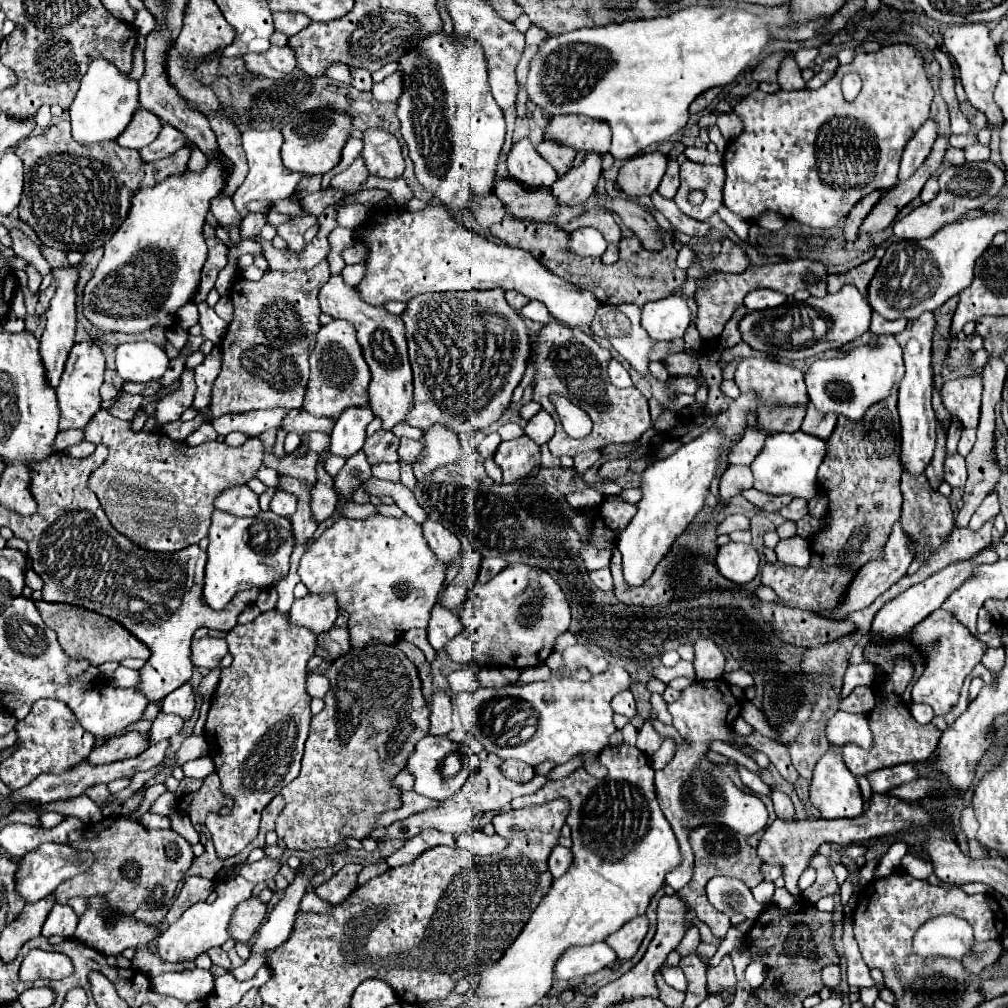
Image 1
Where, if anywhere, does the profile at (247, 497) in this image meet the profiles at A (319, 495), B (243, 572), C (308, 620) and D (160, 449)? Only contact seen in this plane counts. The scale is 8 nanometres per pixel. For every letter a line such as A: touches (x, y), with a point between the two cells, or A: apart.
A: apart
B: touches (236, 516)
C: apart
D: touches (223, 490)

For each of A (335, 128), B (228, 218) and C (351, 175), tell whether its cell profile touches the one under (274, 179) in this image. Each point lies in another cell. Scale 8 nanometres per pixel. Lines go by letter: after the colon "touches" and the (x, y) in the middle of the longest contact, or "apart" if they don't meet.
A: touches (294, 170)
B: touches (236, 207)
C: apart

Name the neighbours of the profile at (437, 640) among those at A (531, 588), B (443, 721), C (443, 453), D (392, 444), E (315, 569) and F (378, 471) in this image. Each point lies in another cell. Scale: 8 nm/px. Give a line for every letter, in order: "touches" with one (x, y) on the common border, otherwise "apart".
A: touches (459, 632)
B: apart
C: apart
D: apart
E: touches (429, 615)
F: apart

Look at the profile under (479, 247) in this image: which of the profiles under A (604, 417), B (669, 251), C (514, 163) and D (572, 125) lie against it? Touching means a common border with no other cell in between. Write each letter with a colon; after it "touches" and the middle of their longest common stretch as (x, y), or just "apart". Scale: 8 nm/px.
A: touches (569, 326)
B: touches (556, 272)
C: apart
D: apart

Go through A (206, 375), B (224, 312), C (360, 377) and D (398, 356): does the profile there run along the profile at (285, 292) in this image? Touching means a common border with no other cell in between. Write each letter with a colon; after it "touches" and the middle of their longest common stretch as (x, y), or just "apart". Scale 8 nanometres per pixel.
A: touches (216, 375)
B: touches (232, 306)
C: touches (309, 361)
D: touches (318, 291)

